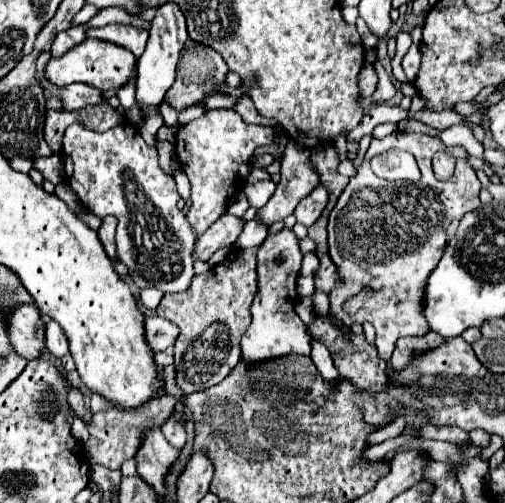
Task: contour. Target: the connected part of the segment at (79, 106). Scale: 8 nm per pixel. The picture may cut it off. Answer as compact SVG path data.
M43 78L41 86L47 92L47 96L63 98L63 106L67 110L83 110L87 106L97 106L103 102L103 92L87 84L75 84L75 86L67 86L65 90L57 90L57 86L51 86L51 82Z

